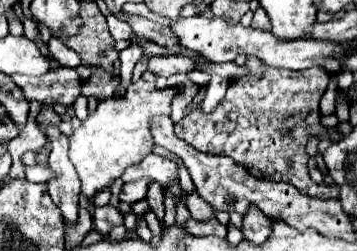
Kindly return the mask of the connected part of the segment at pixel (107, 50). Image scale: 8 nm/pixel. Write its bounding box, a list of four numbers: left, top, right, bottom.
[61,21,117,73]

